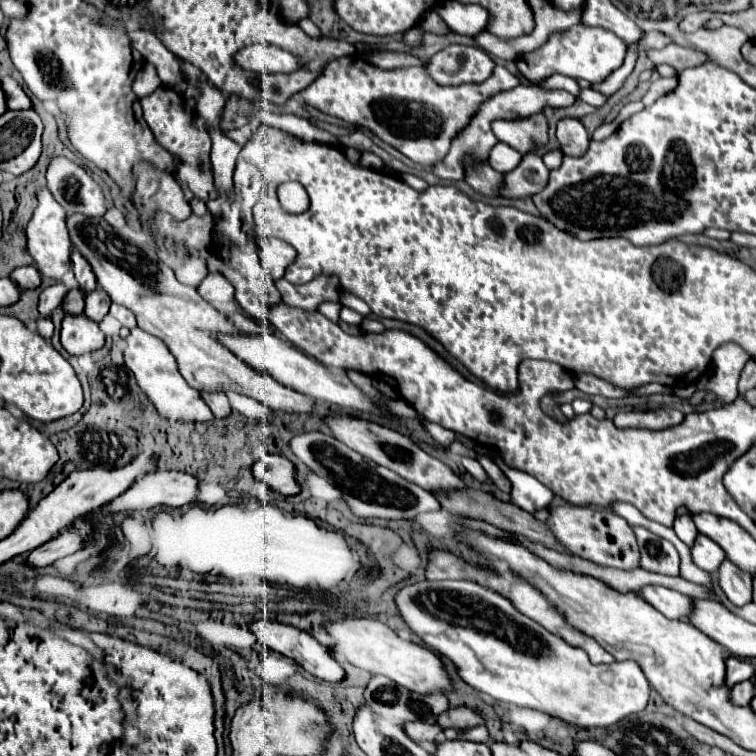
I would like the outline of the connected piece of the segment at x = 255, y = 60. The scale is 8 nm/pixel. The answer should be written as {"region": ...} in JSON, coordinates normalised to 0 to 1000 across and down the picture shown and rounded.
{"region":[[[332,60],[313,70],[316,89],[335,97],[361,97],[361,94],[390,94],[396,81],[382,67],[374,67],[364,60]]]}

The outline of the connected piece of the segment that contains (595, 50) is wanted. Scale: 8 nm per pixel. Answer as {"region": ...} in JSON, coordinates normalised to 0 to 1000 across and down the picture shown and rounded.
{"region":[[[758,33],[750,41],[737,41],[726,46],[726,52],[708,67],[692,73],[681,81],[687,97],[705,112],[713,112],[724,102],[739,97],[758,104],[774,104],[779,110],[800,107],[813,91],[824,86],[829,73],[829,57],[819,52],[813,44],[795,38],[795,36],[776,36],[776,33]]]}

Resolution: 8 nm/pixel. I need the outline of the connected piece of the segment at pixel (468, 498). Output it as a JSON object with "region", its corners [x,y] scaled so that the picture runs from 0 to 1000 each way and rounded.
{"region":[[[618,647],[618,649],[604,649],[604,652],[599,652],[599,655],[586,655],[586,657],[578,657],[581,660],[581,665],[583,665],[583,671],[589,673],[589,676],[594,676],[597,681],[610,681],[610,684],[620,684],[620,687],[634,687],[634,689],[642,689],[642,692],[649,692],[649,694],[655,694],[655,697],[663,697],[663,700],[668,700],[668,702],[679,702],[679,705],[689,705],[689,708],[694,708],[694,710],[700,710],[702,716],[713,716],[713,718],[721,718],[721,721],[726,721],[726,724],[731,724],[731,726],[737,726],[737,729],[745,729],[745,731],[753,731],[753,729],[747,729],[745,724],[739,724],[737,718],[734,718],[734,710],[726,705],[726,700],[724,700],[724,694],[721,692],[716,692],[716,689],[710,689],[705,681],[700,681],[697,676],[684,676],[681,673],[681,668],[676,668],[676,665],[665,665],[665,663],[660,663],[660,660],[655,660],[652,655],[647,655],[647,652],[639,652],[639,649],[628,649],[628,647]]]}

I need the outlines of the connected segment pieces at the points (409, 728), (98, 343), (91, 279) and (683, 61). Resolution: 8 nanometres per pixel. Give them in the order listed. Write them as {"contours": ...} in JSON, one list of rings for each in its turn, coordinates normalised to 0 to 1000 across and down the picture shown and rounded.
{"contours":[[[[538,956],[536,959],[536,967],[538,972],[554,983],[554,980],[578,980],[583,975],[583,962],[578,956],[573,959],[562,959],[562,956]]],[[[86,417],[81,435],[81,456],[89,467],[104,472],[110,467],[134,462],[139,456],[139,443],[131,430],[115,417]]],[[[94,332],[94,345],[97,345],[97,361],[99,361],[99,369],[102,369],[104,380],[107,380],[112,388],[126,385],[126,382],[128,382],[126,361],[123,361],[120,351],[112,345],[112,340],[110,340],[107,335]]],[[[893,57],[882,60],[882,62],[874,65],[874,67],[861,67],[858,75],[864,78],[866,86],[882,83],[882,86],[888,86],[893,94],[898,94],[898,97],[901,97],[903,91],[909,91],[909,89],[919,89],[919,86],[927,86],[927,83],[938,81],[938,75],[935,75],[933,70],[917,67],[917,65],[893,60]]]]}

